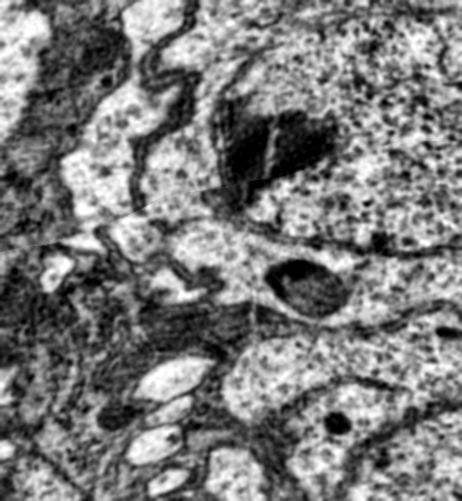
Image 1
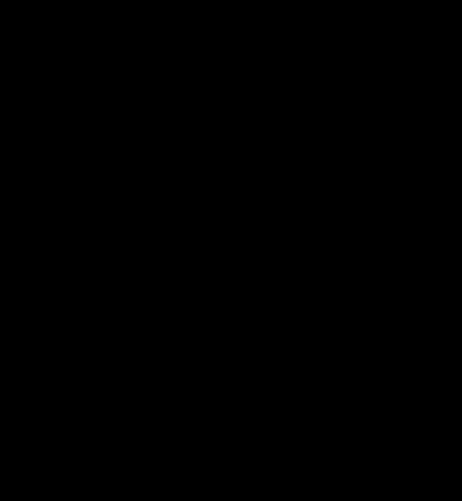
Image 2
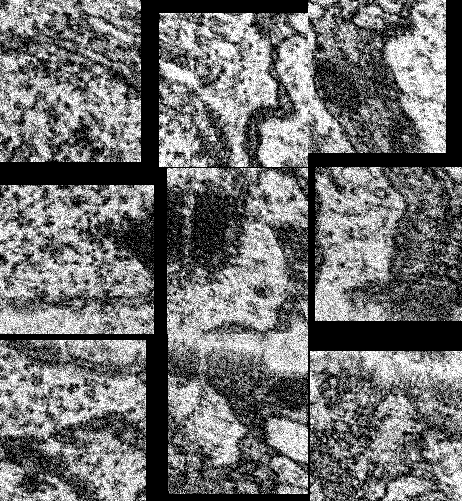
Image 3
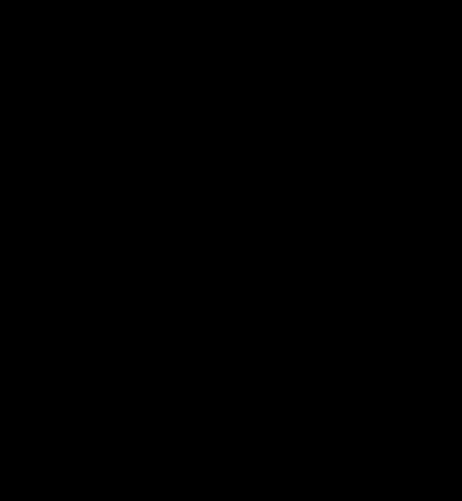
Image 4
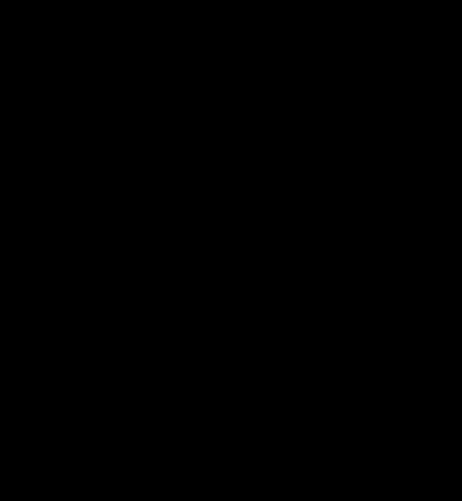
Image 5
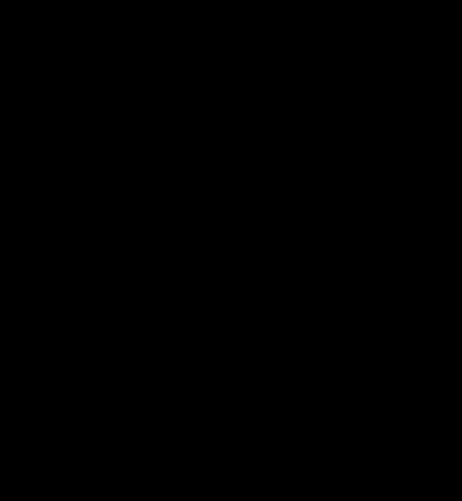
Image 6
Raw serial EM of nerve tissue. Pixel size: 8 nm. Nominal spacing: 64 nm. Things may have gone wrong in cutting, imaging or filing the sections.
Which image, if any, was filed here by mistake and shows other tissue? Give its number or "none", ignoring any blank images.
none

